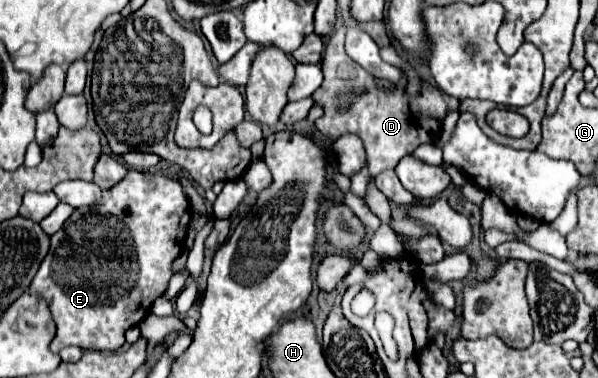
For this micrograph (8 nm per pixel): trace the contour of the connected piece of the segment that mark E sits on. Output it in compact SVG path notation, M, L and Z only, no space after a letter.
M127 170L121 182L103 192L99 204L73 210L63 228L51 236L49 254L41 262L29 288L31 294L47 302L57 324L57 334L51 342L55 354L65 346L115 352L125 344L125 330L137 326L151 312L151 304L165 292L173 276L171 264L183 250L183 240L191 222L189 206L179 180L153 172Z

